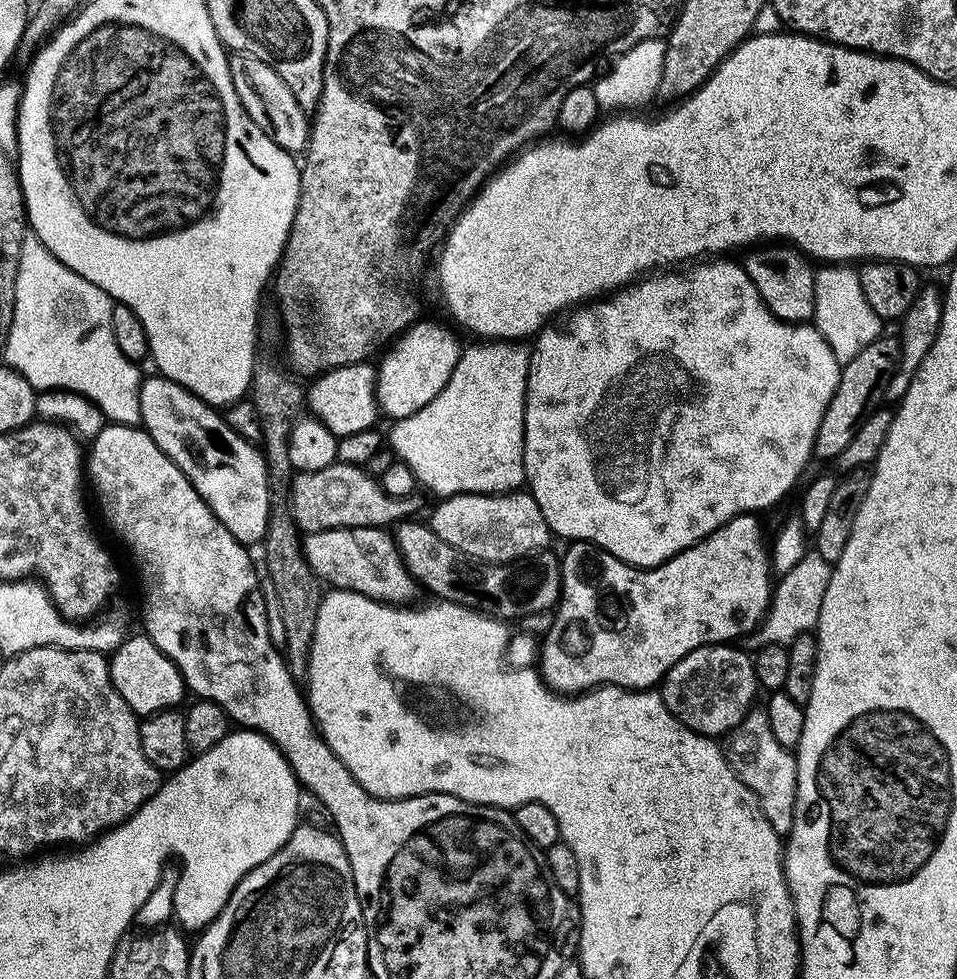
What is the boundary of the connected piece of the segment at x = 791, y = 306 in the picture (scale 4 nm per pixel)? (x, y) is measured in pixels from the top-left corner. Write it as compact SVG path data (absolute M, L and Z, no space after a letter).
M764 246L759 250L749 251L745 256L748 257L742 260L744 273L754 282L770 314L787 324L809 323L814 314L814 282L817 274L809 257L791 246Z

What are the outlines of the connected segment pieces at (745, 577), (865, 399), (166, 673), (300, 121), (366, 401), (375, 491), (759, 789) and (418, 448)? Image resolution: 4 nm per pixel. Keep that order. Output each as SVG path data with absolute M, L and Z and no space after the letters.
M745 514L743 516L736 516L730 522L726 522L717 532L710 533L706 538L702 538L697 542L693 548L687 548L682 550L676 556L671 556L670 559L665 564L660 564L656 568L635 568L633 564L627 564L622 562L618 558L614 558L614 554L610 554L606 550L596 547L594 544L588 544L585 540L577 540L575 542L569 543L568 548L562 555L562 563L560 566L560 599L558 601L558 607L555 609L554 615L551 617L552 625L548 628L548 637L543 637L540 646L540 655L538 657L538 671L545 684L554 692L561 694L583 694L591 689L599 688L601 686L611 686L613 688L626 688L629 690L652 690L657 687L663 681L666 673L670 671L674 665L679 662L682 658L686 658L686 654L690 654L696 648L701 648L707 644L723 644L725 642L740 642L745 638L752 635L760 624L763 623L764 617L768 613L769 604L772 602L773 589L774 589L774 573L772 571L772 557L770 555L769 545L766 543L766 536L764 540L764 528L760 525L761 517L756 514Z
M882 334L866 350L861 350L855 358L850 358L840 370L840 381L834 390L834 398L830 406L826 406L826 414L822 418L822 426L818 426L816 435L815 459L835 461L836 457L850 446L854 434L858 434L864 421L872 417L885 403L884 391L900 361L900 341L895 335Z
M147 634L139 635L129 635L111 653L108 669L114 682L114 690L118 690L118 694L126 698L126 706L130 706L130 710L134 710L140 718L179 709L185 703L186 689L178 666L174 666L174 662L166 658L162 650L158 650L158 646Z
M236 54L231 57L230 63L234 90L238 90L242 106L250 114L250 118L264 129L266 135L272 137L274 143L286 151L293 154L303 153L310 135L310 124L304 108L296 104L294 94L288 89L286 82L282 82L270 66L253 56Z
M365 362L362 364L343 364L341 368L331 369L317 377L315 377L314 383L316 384L313 388L309 387L306 392L307 399L310 401L310 412L312 408L311 415L315 417L315 419L321 420L321 422L328 427L333 434L339 438L345 436L346 434L358 434L358 430L366 430L367 428L376 428L378 422L376 419L381 419L382 413L380 410L380 405L376 402L376 373L378 371L377 365L372 362Z
M339 462L322 470L296 472L288 490L288 501L292 504L296 527L304 534L331 528L387 529L401 520L415 517L424 504L420 494L390 498L363 467Z
M754 706L742 718L742 722L727 737L726 755L728 764L734 774L758 798L762 806L762 814L766 814L766 822L774 826L781 838L787 837L794 822L794 806L796 805L796 757L778 738L774 738L774 730L770 730L770 718L763 707Z
M476 342L473 348L465 347L456 363L454 374L446 382L446 386L422 410L410 414L406 418L395 421L391 426L392 433L387 433L386 440L394 453L395 459L402 460L410 470L414 470L416 483L421 489L429 488L436 498L462 495L466 492L478 492L482 495L515 492L525 483L524 478L524 395L528 385L528 367L532 361L529 349L520 342Z

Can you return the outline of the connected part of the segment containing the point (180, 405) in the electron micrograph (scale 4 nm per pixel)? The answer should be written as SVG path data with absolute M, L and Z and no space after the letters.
M162 375L149 376L141 383L140 386L140 424L148 437L168 455L171 460L176 463L178 470L182 470L182 474L186 474L186 478L194 486L194 490L198 490L198 494L206 502L206 506L210 506L210 510L218 518L218 522L222 522L222 526L226 526L226 530L230 530L230 534L237 542L245 546L252 546L252 543L259 541L264 535L264 531L268 529L268 514L270 511L270 497L268 494L268 465L264 463L264 453L253 441L240 436L223 420L221 413L213 408L210 404L205 404L203 400L198 399L190 390L186 390L181 384L176 384L172 380L168 380Z

